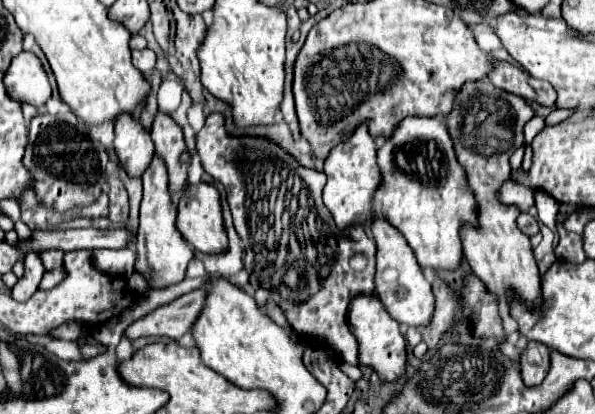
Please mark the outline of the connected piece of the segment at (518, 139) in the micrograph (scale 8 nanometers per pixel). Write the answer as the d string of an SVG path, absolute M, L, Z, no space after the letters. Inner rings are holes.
M483 78L465 82L461 90L457 90L455 104L451 112L445 114L445 124L453 140L457 160L465 170L469 188L473 190L477 202L477 226L465 224L461 228L463 254L471 270L499 300L507 300L507 292L515 290L517 298L539 306L541 280L531 252L531 242L515 222L521 210L517 206L499 202L499 188L505 180L509 180L511 174L509 158L525 144L523 128L533 116L533 108L521 96L505 92Z

